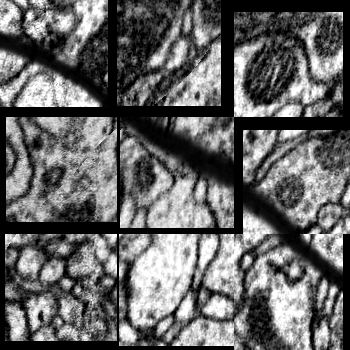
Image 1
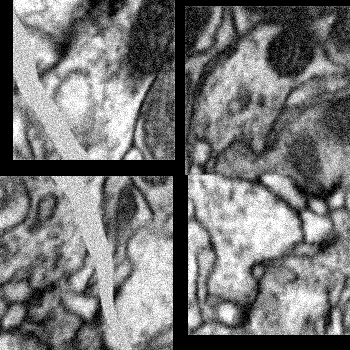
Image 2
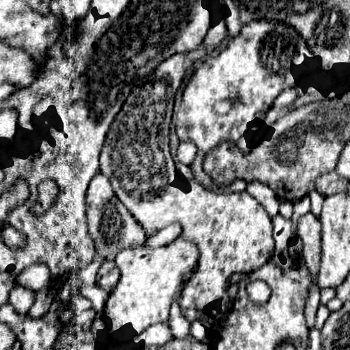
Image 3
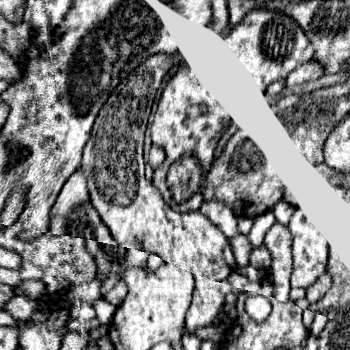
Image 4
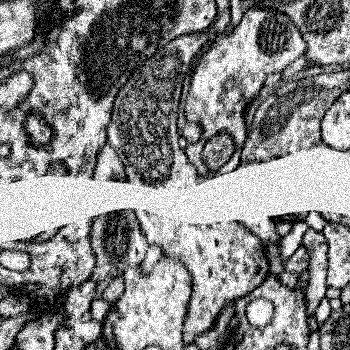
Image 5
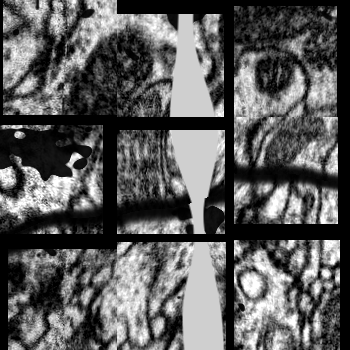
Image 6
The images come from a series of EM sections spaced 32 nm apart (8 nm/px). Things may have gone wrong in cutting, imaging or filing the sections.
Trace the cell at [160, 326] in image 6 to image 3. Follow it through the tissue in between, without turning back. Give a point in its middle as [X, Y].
[180, 327]

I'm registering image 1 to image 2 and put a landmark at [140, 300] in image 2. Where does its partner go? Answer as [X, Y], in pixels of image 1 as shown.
[151, 276]

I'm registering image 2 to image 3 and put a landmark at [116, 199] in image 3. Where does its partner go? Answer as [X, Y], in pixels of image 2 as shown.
[132, 184]

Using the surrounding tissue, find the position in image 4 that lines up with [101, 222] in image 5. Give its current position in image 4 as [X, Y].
[58, 224]

